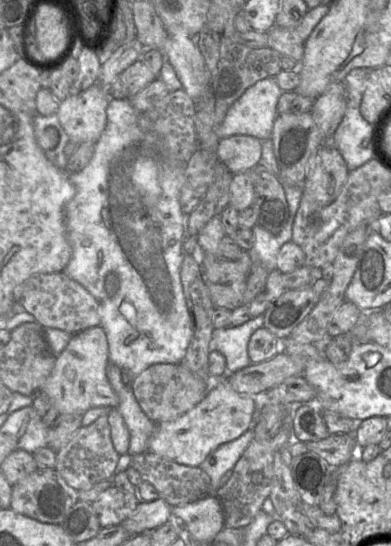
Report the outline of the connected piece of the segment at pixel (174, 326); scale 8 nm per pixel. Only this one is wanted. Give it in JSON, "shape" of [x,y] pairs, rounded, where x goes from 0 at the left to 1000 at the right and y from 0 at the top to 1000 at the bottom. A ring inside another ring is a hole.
{"shape":[[[281,179],[274,196],[274,225],[251,258],[243,262],[240,280],[228,299],[202,315],[179,317],[176,330],[189,339],[194,353],[164,381],[164,403],[171,436],[184,456],[182,473],[161,498],[202,516],[251,551],[258,597],[266,601],[279,643],[279,665],[289,665],[317,681],[340,690],[358,685],[391,667],[402,665],[460,665],[476,648],[478,637],[494,615],[494,590],[483,573],[463,516],[463,485],[471,471],[468,445],[478,429],[478,396],[460,377],[460,350],[473,333],[476,300],[422,300],[409,317],[402,313],[394,293],[381,286],[384,264],[371,244],[353,227],[355,209],[330,181]],[[317,549],[332,551],[348,570],[343,581],[322,581],[307,570],[307,559]]]}

